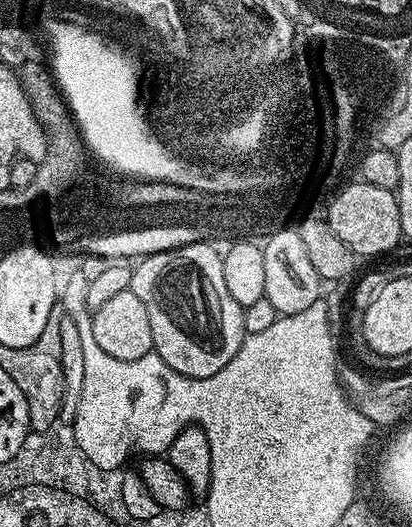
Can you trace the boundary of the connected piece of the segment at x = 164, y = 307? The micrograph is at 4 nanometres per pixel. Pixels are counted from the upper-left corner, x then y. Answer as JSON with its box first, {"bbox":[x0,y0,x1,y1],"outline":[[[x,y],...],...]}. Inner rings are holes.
{"bbox":[129,241,247,378],"outline":[[[201,241],[148,255],[130,272],[129,290],[144,303],[144,309],[148,311],[148,324],[152,324],[153,353],[158,354],[160,360],[168,364],[168,368],[189,378],[216,376],[216,372],[220,372],[220,368],[224,368],[224,364],[228,364],[232,356],[236,356],[236,352],[240,352],[242,342],[247,336],[244,308],[236,304],[236,300],[232,300],[228,287],[224,284],[222,254],[214,251],[210,245],[209,241]]]}

